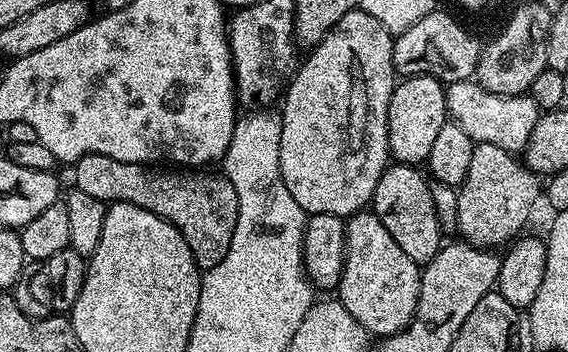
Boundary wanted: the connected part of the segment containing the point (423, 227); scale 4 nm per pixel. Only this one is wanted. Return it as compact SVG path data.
M395 163L383 172L381 181L377 181L377 189L373 193L370 206L375 216L389 229L393 241L401 245L405 257L413 262L425 265L433 261L433 257L445 242L445 229L439 223L437 209L433 205L433 193L428 176L415 165Z

